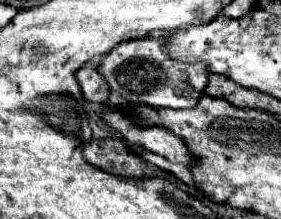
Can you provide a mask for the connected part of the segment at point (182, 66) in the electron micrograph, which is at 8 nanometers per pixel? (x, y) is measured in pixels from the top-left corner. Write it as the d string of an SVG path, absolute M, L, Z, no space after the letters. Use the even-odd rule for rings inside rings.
M130 40L112 48L98 64L98 72L104 76L110 90L118 92L124 100L134 104L148 104L154 108L194 108L208 84L208 70L204 64L176 62L160 48L156 40Z

